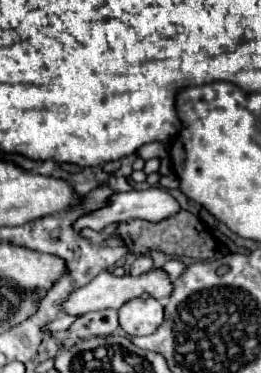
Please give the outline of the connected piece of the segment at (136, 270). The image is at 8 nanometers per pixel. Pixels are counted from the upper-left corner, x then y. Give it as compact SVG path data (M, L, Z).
M142 255L142 257L138 257L138 259L130 265L130 275L138 277L138 275L142 275L142 273L148 273L150 269L152 269L152 257L150 257L150 255Z

